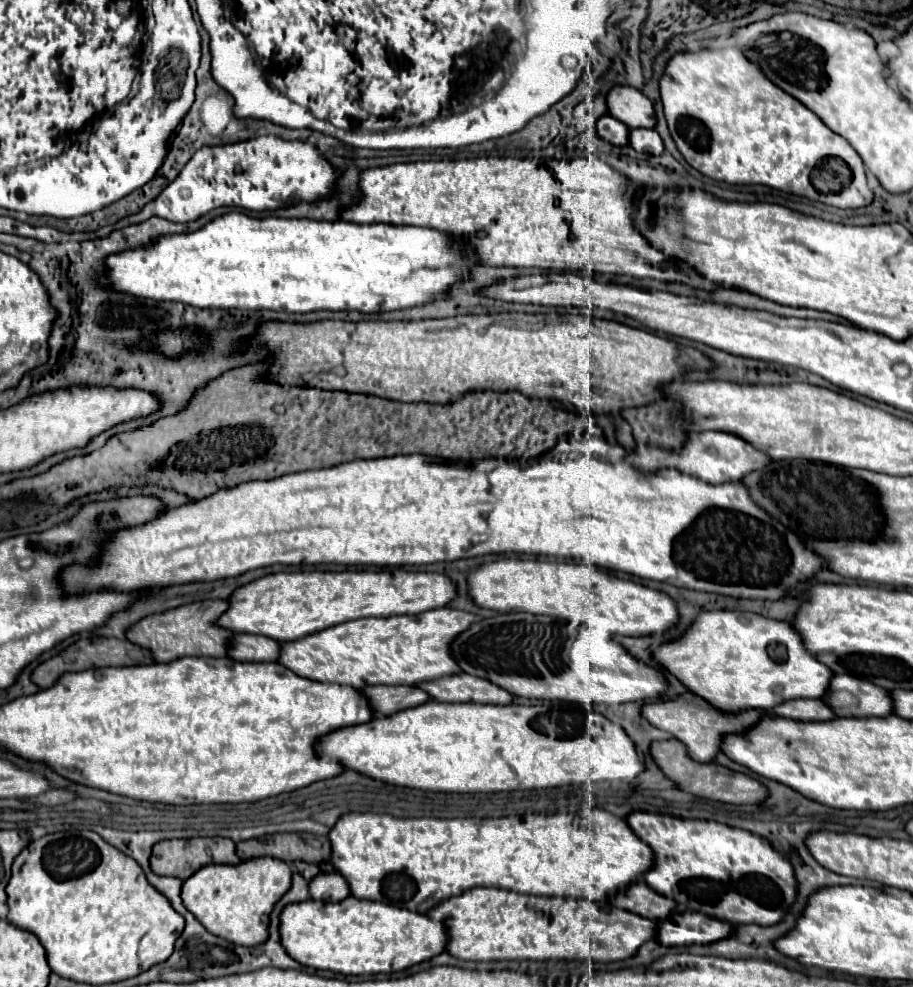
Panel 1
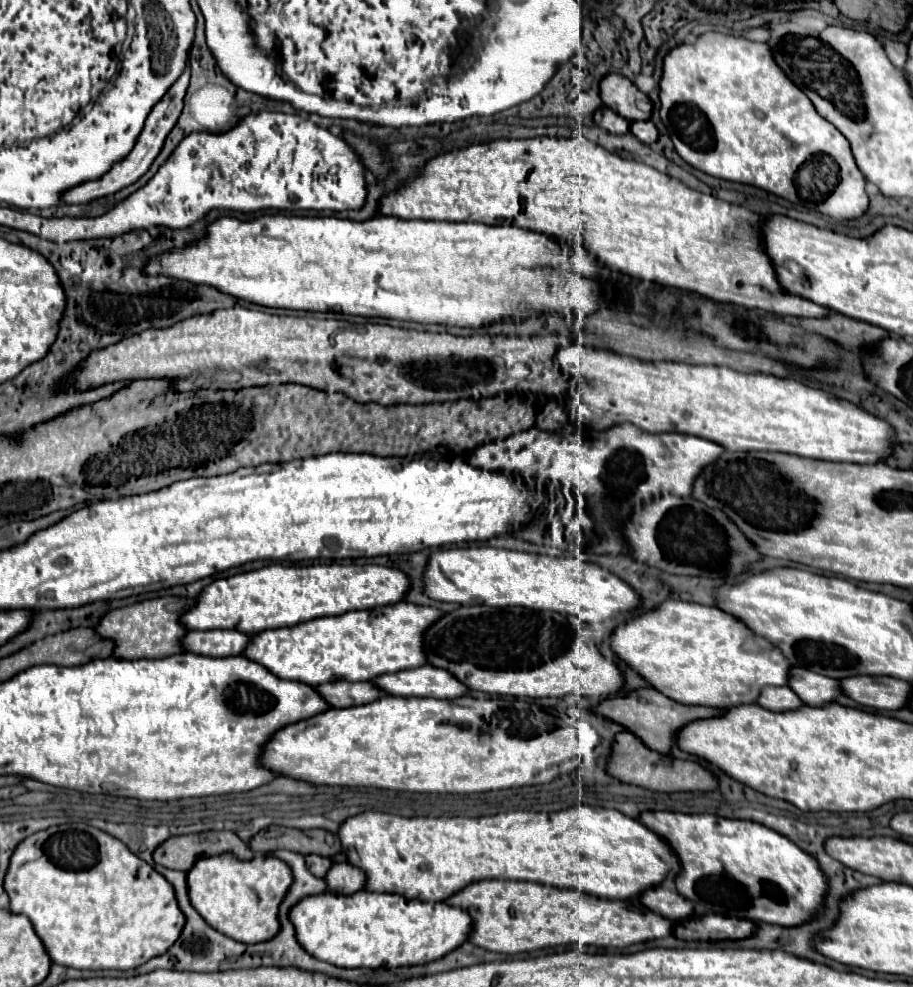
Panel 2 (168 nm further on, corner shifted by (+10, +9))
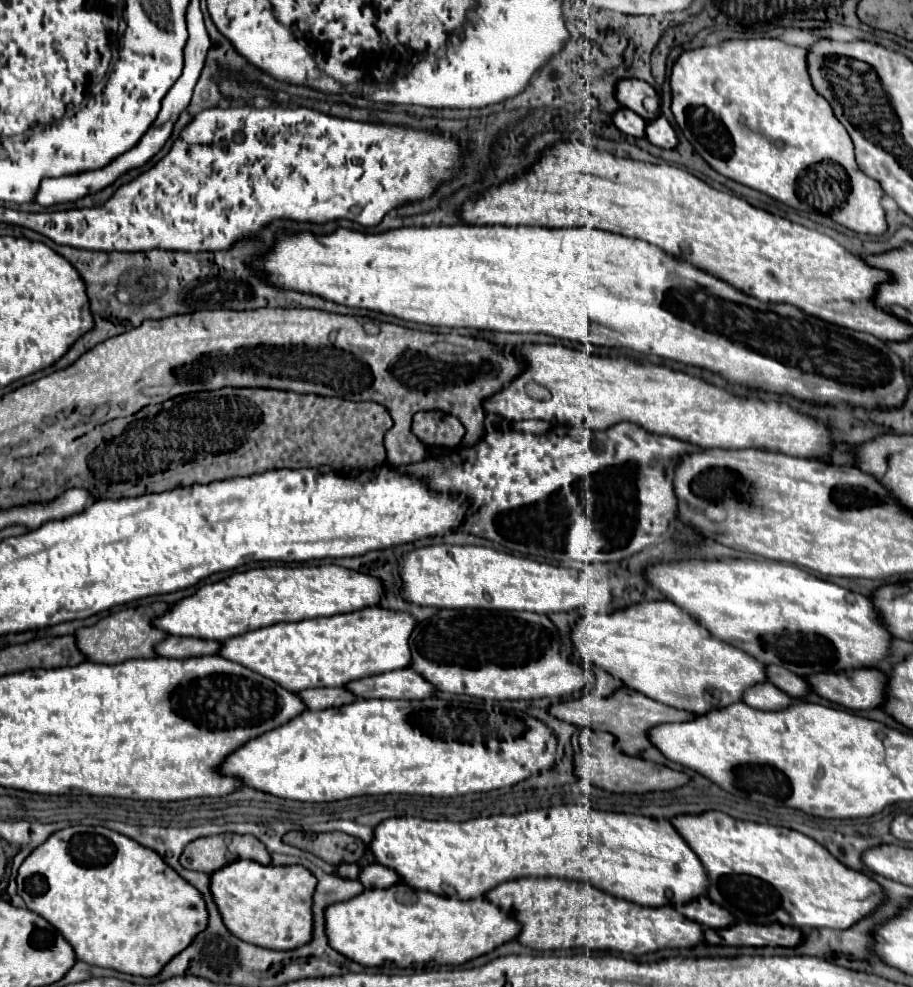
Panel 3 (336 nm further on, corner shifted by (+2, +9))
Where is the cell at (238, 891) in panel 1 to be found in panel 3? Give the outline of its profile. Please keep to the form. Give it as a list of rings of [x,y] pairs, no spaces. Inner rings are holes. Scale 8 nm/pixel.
[[[232,861],[210,877],[210,889],[218,905],[220,917],[238,939],[268,947],[268,949],[296,949],[312,935],[312,891],[316,877],[302,865],[258,865],[256,861]]]

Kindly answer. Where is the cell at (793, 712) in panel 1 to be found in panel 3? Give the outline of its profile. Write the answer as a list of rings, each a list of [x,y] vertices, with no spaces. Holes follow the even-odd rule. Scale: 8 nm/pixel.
[[[766,681],[766,683],[754,685],[746,691],[744,703],[754,709],[762,709],[762,711],[780,711],[780,709],[786,709],[788,705],[792,705],[794,699],[786,697],[786,693],[782,693],[782,689],[778,691],[778,689],[774,689],[774,685],[770,685],[770,681]]]

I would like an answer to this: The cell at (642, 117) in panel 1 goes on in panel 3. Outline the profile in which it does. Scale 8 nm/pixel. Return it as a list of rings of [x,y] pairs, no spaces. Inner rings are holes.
[[[622,79],[622,81],[618,81],[618,85],[616,85],[616,99],[618,99],[618,103],[620,103],[622,107],[626,107],[626,109],[638,113],[638,115],[644,117],[646,121],[652,121],[652,119],[656,117],[654,113],[648,113],[648,111],[644,109],[644,105],[642,105],[642,101],[644,101],[646,97],[652,97],[652,95],[656,95],[654,87],[648,85],[646,81],[640,81],[640,79]]]

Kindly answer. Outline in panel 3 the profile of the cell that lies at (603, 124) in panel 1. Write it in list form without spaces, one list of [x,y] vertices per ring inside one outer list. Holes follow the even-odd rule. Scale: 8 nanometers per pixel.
[[[618,109],[618,111],[612,115],[612,121],[614,121],[614,125],[616,125],[622,133],[632,135],[632,137],[644,137],[646,121],[642,121],[642,117],[636,115],[634,111],[630,111],[630,109]]]

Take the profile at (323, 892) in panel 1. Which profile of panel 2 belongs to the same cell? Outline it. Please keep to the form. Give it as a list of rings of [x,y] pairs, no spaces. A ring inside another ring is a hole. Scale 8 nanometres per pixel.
[[[336,863],[326,875],[326,883],[332,893],[350,895],[366,887],[366,873],[350,863]]]

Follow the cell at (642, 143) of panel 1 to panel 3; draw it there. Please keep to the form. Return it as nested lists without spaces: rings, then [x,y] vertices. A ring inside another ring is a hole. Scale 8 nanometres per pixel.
[[[656,117],[646,125],[646,139],[662,149],[674,149],[678,145],[678,137],[672,129],[672,125],[666,121],[666,117]]]

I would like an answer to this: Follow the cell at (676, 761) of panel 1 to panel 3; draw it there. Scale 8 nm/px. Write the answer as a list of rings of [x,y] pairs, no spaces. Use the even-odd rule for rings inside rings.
[[[602,733],[602,747],[590,741],[590,753],[582,753],[576,761],[576,773],[588,779],[592,785],[602,787],[614,793],[648,793],[648,791],[670,791],[676,787],[684,787],[690,777],[682,771],[674,771],[666,765],[646,761],[642,757],[632,757],[616,749],[616,739],[610,733]]]

